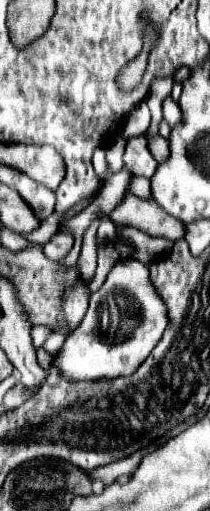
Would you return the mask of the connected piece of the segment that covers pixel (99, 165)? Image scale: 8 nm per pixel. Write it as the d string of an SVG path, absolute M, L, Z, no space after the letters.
M104 148L97 149L92 157L94 171L98 177L105 174L108 170L106 162L106 150Z

